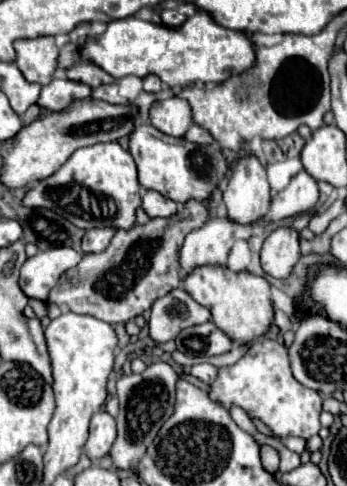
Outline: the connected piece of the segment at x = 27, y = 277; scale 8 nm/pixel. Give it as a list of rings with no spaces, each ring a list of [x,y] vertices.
[[[52,248],[28,258],[20,268],[20,288],[28,298],[48,300],[60,276],[80,262],[80,252],[72,248]]]

